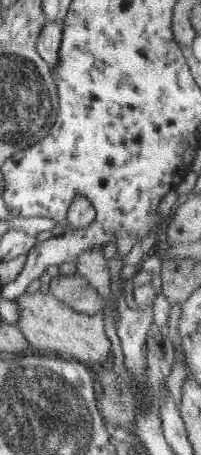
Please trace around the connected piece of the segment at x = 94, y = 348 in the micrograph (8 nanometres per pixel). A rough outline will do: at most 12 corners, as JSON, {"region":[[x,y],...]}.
{"region":[[24,293],[17,325],[30,346],[111,360],[102,312]]}

